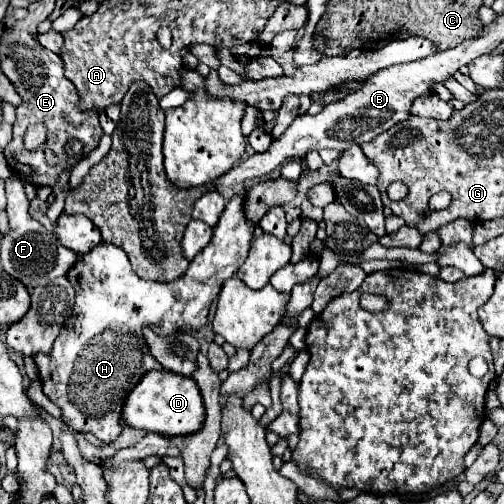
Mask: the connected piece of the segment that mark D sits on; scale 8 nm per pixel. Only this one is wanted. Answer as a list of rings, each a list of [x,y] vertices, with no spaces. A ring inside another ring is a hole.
[[[165,370],[147,372],[147,376],[141,378],[125,400],[123,420],[127,426],[141,428],[145,432],[159,432],[163,436],[191,436],[199,432],[205,422],[205,406],[199,386],[193,378],[169,374]]]

